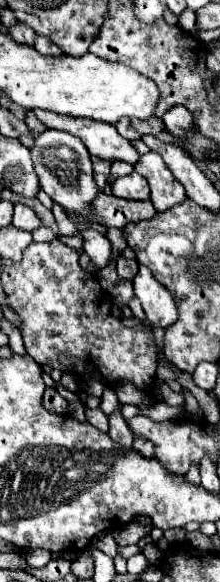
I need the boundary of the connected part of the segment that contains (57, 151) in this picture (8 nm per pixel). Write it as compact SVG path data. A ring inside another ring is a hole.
M45 130L35 138L35 144L31 148L31 158L35 172L39 176L39 184L51 196L53 202L61 204L67 210L77 210L77 212L91 208L91 202L99 192L93 180L89 152L79 138L71 136L69 132Z

